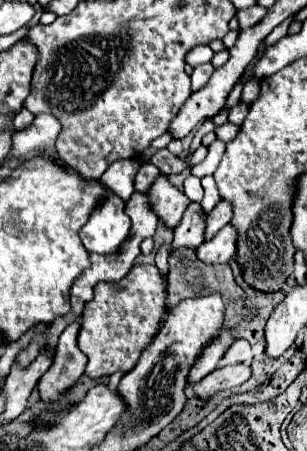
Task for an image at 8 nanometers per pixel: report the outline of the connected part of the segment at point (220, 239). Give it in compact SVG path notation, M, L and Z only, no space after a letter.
M226 224L222 230L216 232L216 236L208 242L202 242L198 246L198 258L208 264L222 264L232 258L236 252L236 226Z

